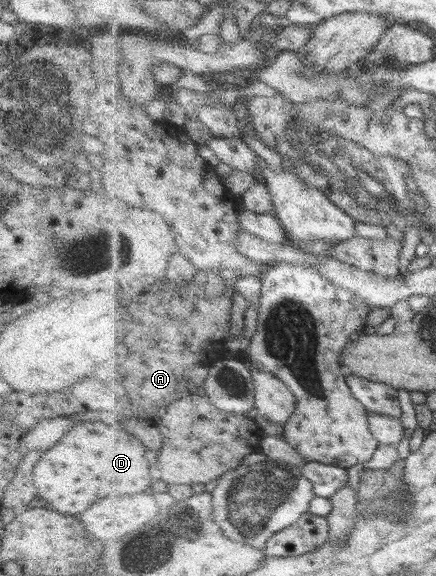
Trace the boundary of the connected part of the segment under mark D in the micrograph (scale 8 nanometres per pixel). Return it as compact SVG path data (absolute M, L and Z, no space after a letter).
M85 422L73 426L51 450L37 462L33 474L39 482L39 494L57 510L77 514L105 496L141 494L151 488L151 462L145 456L145 444L131 432L103 422Z

